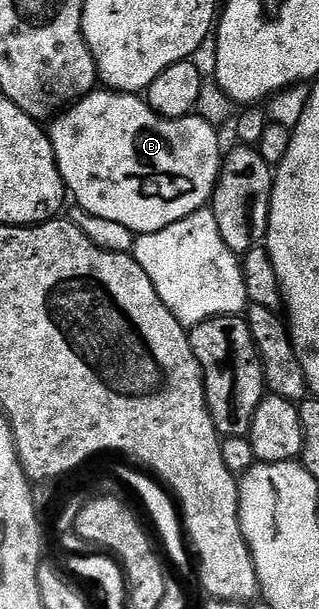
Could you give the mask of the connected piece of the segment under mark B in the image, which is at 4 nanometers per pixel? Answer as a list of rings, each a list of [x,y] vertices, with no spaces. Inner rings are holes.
[[[101,87],[70,105],[48,126],[47,132],[72,200],[74,197],[84,212],[99,215],[99,219],[123,223],[134,235],[163,231],[163,227],[187,219],[187,215],[206,208],[213,200],[223,148],[217,138],[218,130],[199,115],[167,119],[158,115],[144,96]]]

